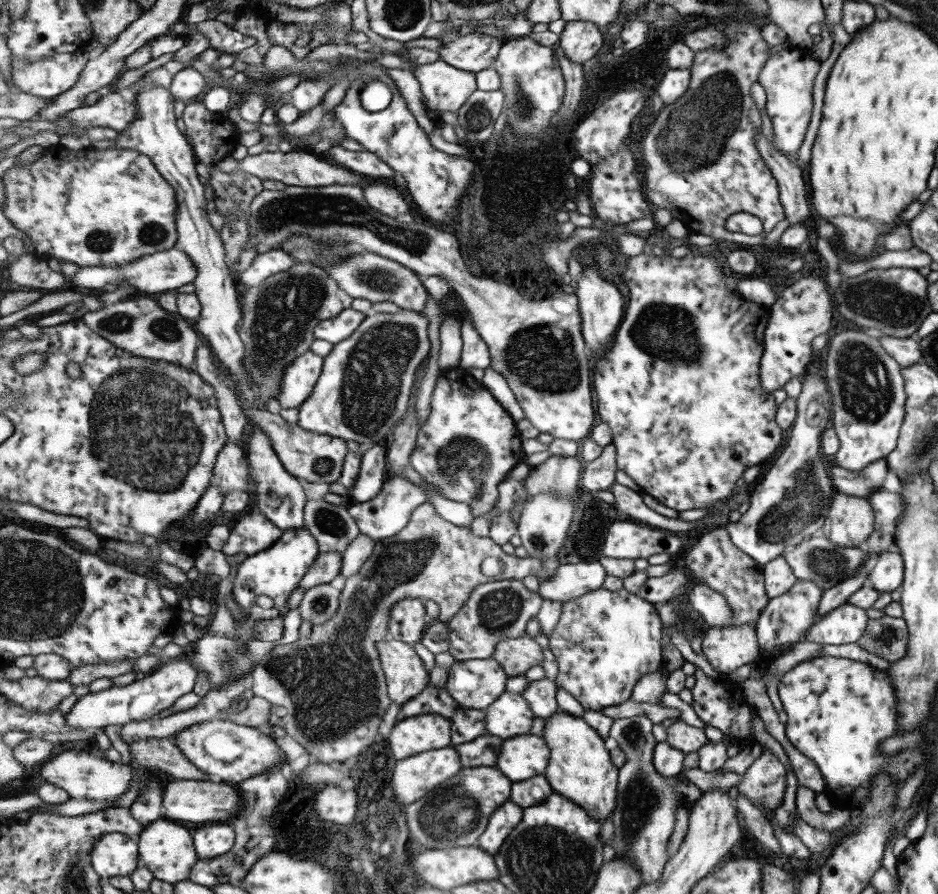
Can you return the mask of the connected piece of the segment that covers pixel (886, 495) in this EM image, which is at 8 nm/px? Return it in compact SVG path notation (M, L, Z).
M879 487L875 494L869 494L866 500L874 514L875 526L891 526L896 528L896 524L902 516L903 502L899 494L887 492L884 487Z

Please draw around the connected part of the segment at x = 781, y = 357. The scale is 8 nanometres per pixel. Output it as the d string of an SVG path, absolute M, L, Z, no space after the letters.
M822 275L800 278L780 292L770 306L771 320L764 330L763 357L760 359L760 379L765 393L781 389L790 378L800 378L810 360L811 340L825 333L831 316L833 316L834 300L831 300L829 288Z

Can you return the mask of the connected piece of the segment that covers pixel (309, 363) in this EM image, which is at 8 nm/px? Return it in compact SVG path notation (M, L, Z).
M308 350L304 355L299 356L283 376L281 386L280 406L283 409L300 409L309 396L316 389L317 382L321 379L324 370L324 358Z

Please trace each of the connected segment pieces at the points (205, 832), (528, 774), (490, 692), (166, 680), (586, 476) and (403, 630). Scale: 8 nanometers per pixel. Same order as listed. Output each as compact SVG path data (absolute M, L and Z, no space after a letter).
M208 823L196 829L193 838L199 859L229 854L236 845L236 833L229 823Z
M529 733L503 743L497 767L513 782L521 782L544 775L551 758L552 751L544 737Z
M494 657L455 660L448 669L446 689L465 709L487 710L508 690L510 676Z
M176 659L171 663L166 664L159 670L156 670L150 674L147 674L143 679L134 680L132 683L124 686L113 686L104 690L103 692L88 692L85 696L82 696L75 703L72 711L65 714L68 725L79 730L80 728L105 728L105 726L123 725L135 720L147 720L156 718L156 715L167 708L171 708L181 696L193 692L195 688L195 682L197 682L197 670L193 666L189 659Z
M613 444L603 449L602 455L593 462L585 462L580 482L592 494L608 490L617 482L618 450Z
M404 598L392 610L388 632L390 638L415 646L428 627L425 603L421 599Z

